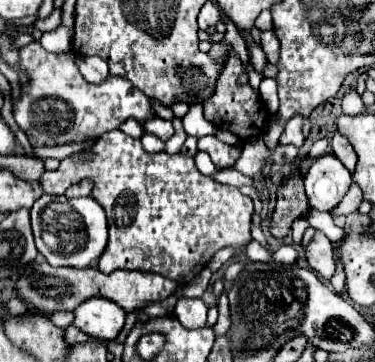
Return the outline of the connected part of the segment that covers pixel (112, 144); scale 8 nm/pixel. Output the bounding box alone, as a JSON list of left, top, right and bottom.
[41,129,253,285]

